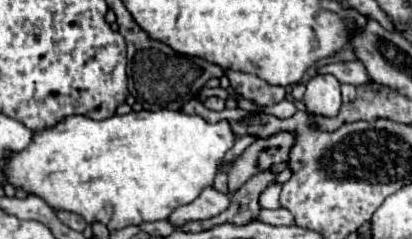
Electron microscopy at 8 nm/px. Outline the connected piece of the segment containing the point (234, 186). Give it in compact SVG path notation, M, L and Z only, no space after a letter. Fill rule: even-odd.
M280 132L268 140L256 140L254 144L250 144L226 170L228 192L234 194L248 178L262 170L268 170L272 164L286 162L292 144L294 136L288 132Z

